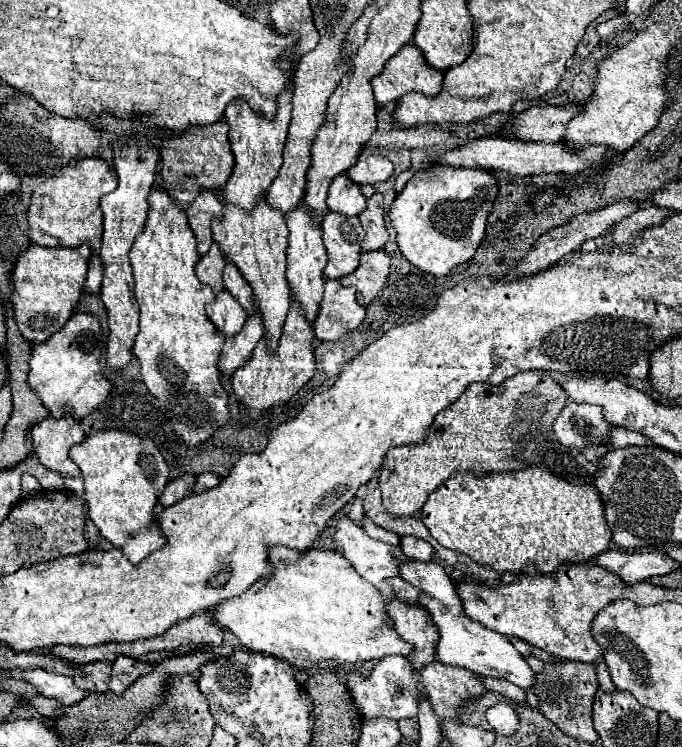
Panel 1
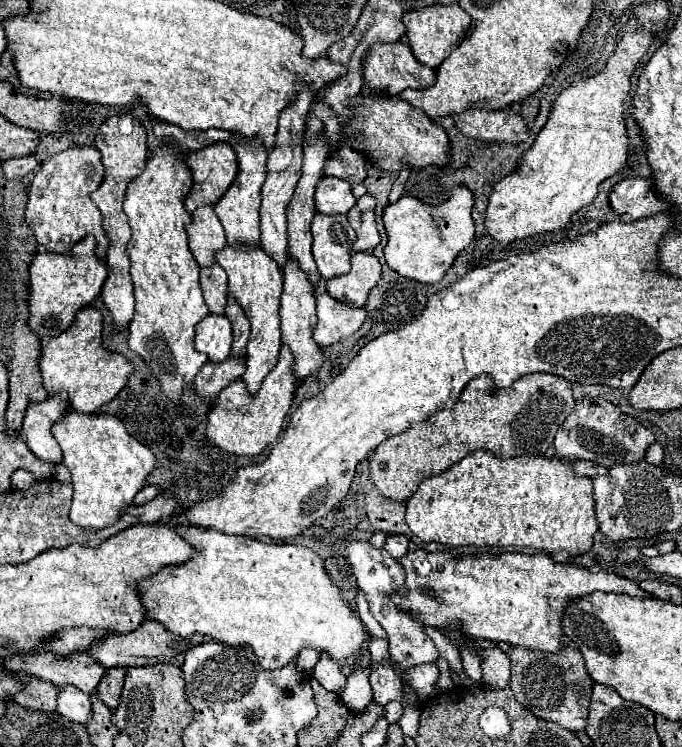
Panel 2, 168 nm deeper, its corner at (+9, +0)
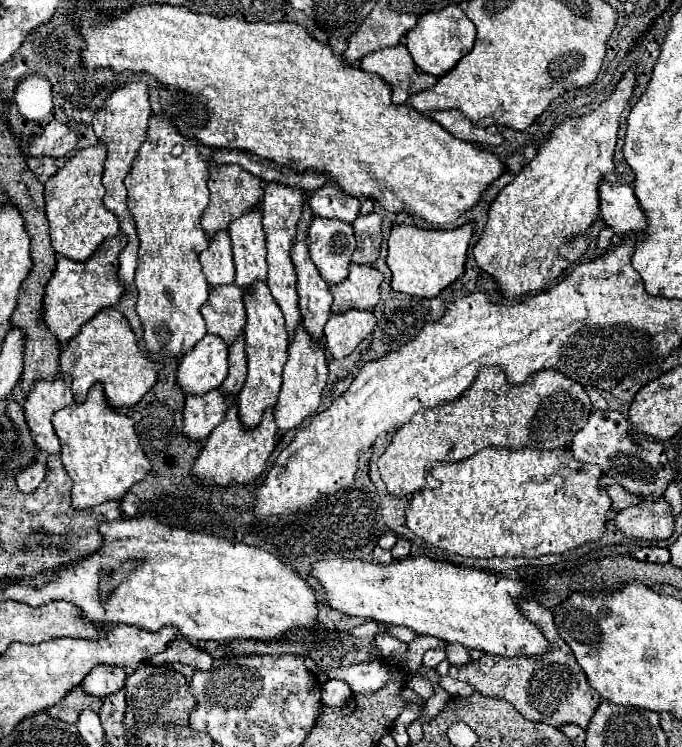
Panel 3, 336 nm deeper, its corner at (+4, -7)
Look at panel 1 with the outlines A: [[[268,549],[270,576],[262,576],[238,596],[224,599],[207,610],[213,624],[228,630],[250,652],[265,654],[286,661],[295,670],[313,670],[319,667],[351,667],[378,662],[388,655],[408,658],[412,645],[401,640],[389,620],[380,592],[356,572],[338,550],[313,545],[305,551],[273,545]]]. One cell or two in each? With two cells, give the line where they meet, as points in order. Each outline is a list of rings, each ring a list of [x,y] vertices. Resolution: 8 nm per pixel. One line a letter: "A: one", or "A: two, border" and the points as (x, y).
A: one

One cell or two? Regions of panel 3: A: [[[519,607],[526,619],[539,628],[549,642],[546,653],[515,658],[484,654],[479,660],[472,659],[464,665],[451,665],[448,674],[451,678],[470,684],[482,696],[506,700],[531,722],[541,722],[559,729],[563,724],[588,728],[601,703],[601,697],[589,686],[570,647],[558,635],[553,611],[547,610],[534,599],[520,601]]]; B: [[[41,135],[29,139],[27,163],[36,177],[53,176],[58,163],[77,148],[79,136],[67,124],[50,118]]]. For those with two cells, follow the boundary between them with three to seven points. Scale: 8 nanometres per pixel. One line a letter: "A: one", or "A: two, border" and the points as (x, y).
A: one
B: two, border (28, 156), (52, 155), (60, 161)

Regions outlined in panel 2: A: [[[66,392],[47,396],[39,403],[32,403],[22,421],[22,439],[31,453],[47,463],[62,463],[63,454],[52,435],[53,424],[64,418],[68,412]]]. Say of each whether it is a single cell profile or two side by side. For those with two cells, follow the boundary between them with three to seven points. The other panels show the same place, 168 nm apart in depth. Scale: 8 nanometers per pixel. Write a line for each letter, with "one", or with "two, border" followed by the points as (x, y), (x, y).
A: one

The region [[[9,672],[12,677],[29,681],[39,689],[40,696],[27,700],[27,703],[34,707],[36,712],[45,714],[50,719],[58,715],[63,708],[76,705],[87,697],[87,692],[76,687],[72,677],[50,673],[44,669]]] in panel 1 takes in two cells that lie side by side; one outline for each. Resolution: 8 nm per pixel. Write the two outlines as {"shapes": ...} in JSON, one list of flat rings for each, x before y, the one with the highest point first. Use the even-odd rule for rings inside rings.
{"shapes":[[[31,669,27,671,11,670,12,677,24,679,35,685,43,697,61,703,63,708,78,704,87,697,87,692,82,691,74,684,74,678,50,673,44,669]],[[43,694,36,696,33,699,27,700,27,703,36,709,36,712,40,714,45,714,46,717,52,719,55,715,63,709,61,703,58,703,56,700,43,697]]]}

